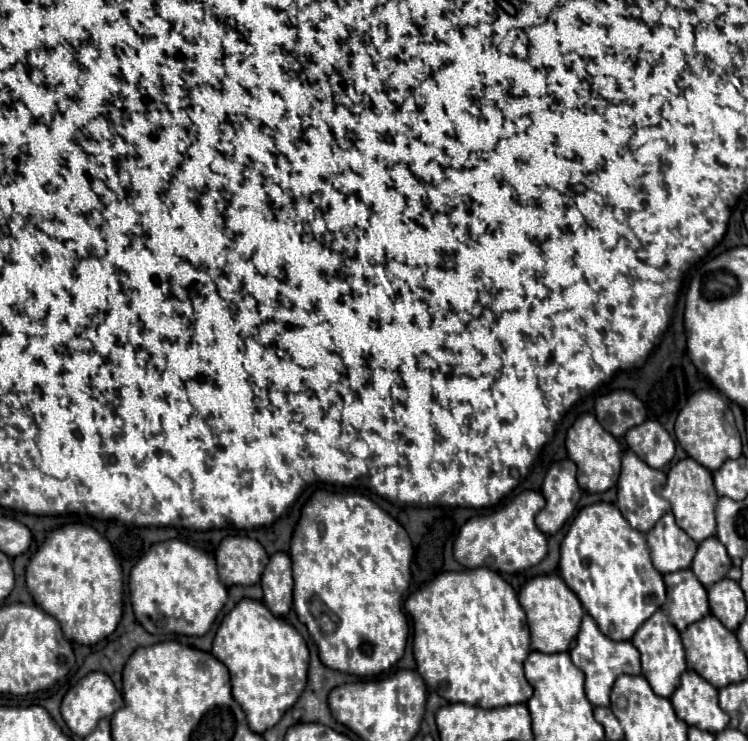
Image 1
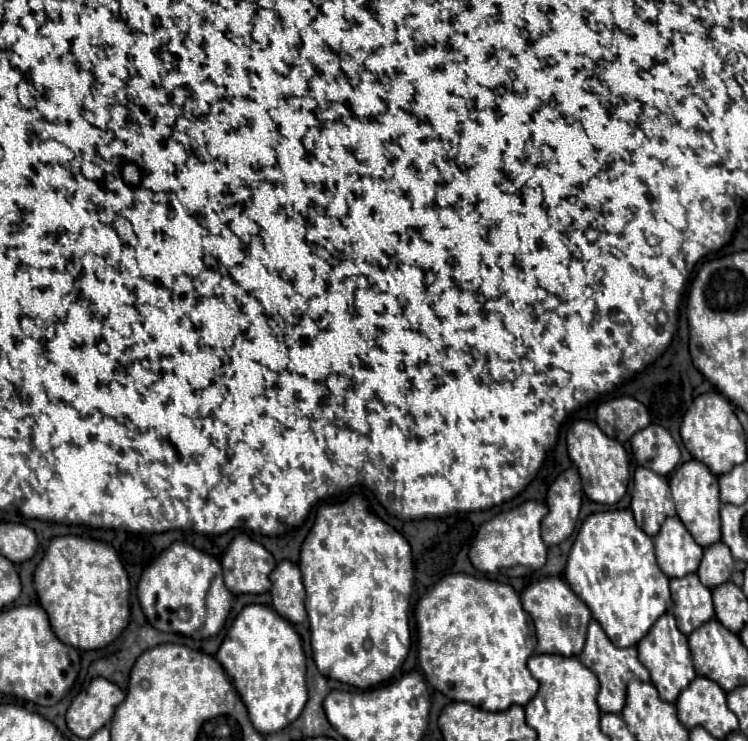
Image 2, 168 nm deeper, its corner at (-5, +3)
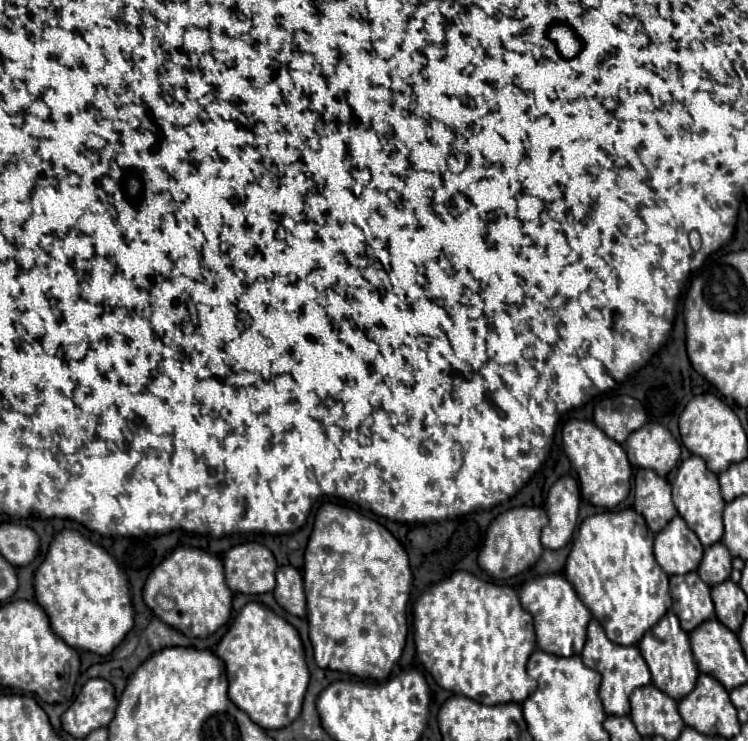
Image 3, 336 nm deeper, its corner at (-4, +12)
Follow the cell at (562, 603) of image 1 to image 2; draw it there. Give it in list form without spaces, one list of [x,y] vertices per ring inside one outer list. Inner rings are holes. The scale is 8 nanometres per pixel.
[[[545,577],[531,583],[521,593],[521,603],[535,623],[535,633],[537,633],[535,653],[557,653],[563,657],[573,657],[581,653],[591,613],[587,605],[569,589],[569,583],[563,577]]]

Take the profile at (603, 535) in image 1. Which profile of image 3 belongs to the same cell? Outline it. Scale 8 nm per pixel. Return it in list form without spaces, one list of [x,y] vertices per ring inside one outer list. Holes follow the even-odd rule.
[[[632,508],[588,516],[576,534],[566,560],[564,576],[576,588],[580,600],[600,620],[606,636],[622,646],[636,646],[672,606],[668,574],[656,564],[652,552],[654,534]]]

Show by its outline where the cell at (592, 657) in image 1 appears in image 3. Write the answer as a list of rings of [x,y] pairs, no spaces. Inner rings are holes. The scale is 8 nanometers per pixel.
[[[590,620],[588,624],[588,638],[586,638],[586,646],[582,650],[582,660],[584,664],[588,664],[588,668],[596,670],[602,674],[602,684],[600,684],[600,700],[604,704],[606,714],[616,714],[616,716],[624,716],[630,712],[630,702],[628,696],[634,688],[638,686],[646,686],[650,684],[650,670],[646,660],[642,658],[640,650],[636,646],[620,646],[614,644],[612,640],[608,640],[604,628],[600,626],[598,620]]]

